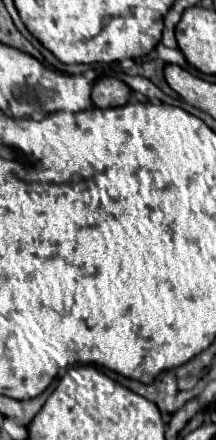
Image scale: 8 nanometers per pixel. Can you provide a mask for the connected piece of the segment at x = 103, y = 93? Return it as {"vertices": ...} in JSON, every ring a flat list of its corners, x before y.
{"vertices":[[101,77,95,85,93,85,93,103,101,109,107,109,107,107,121,107,129,101,131,97,131,89,115,79,115,77]]}

